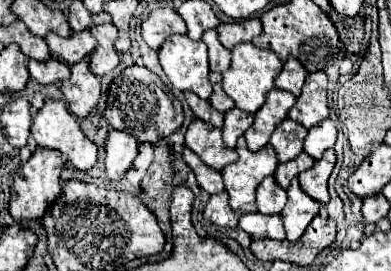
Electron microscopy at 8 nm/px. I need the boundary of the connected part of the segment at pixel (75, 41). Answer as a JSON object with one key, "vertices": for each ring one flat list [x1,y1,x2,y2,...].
{"vertices":[[90,31,72,33,68,39,58,37,56,33,48,33,46,43,48,43,48,49,50,49,50,57,58,59,58,61,62,61,66,65,80,63,96,47,96,39,94,39,94,35]]}

